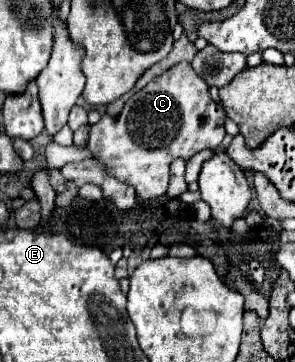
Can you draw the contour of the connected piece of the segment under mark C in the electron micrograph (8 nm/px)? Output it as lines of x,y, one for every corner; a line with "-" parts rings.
180,62
180,64
172,66
170,70
166,70
164,74
160,74
150,84
146,84
140,92
136,92
124,104
120,116
112,118
106,114
100,118
100,122
92,124
86,148
92,152
94,160
104,164
108,174
116,176
116,180
120,180
120,182
134,186
142,200
152,200
152,198
160,198
162,194
166,194
170,164
174,158
188,160
194,154
198,154
200,150
206,150
206,148
214,150
220,146
220,142
226,136
224,120
226,120
224,108
220,104
212,102
206,82
192,70
190,62

